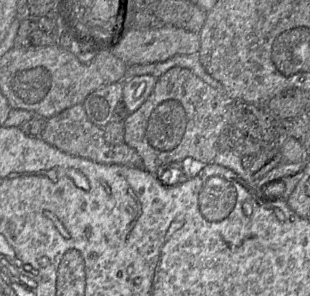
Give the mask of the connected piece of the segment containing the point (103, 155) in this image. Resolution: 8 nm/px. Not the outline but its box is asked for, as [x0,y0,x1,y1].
[40,104,142,168]

